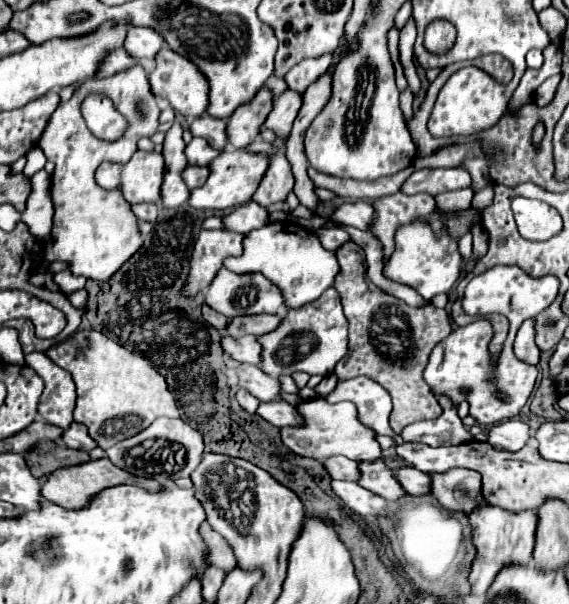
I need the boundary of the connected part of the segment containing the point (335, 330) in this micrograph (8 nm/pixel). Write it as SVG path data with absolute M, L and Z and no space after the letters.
M329 288L313 304L297 310L287 310L283 322L273 332L259 336L257 340L263 348L261 370L269 376L291 376L297 370L321 376L331 374L335 364L349 352L347 318L343 314L337 292Z

